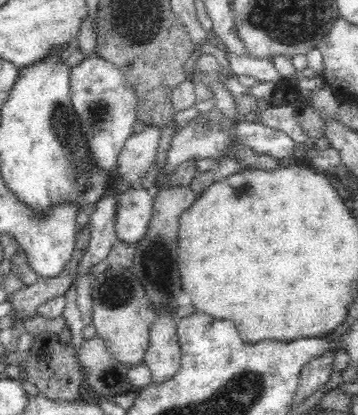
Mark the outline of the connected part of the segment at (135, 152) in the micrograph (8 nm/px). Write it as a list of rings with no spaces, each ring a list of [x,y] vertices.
[[[148,125],[139,133],[127,138],[118,155],[117,173],[121,178],[129,178],[140,183],[145,173],[155,161],[155,153],[161,137],[161,127]]]

